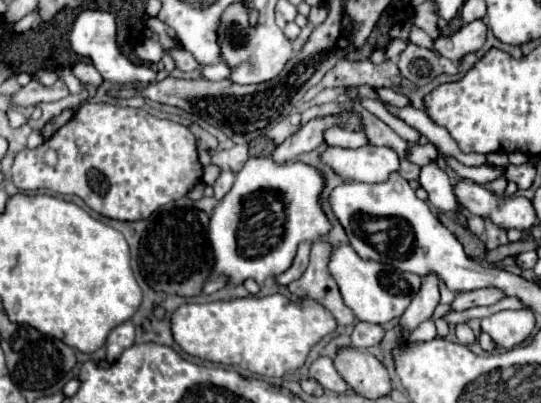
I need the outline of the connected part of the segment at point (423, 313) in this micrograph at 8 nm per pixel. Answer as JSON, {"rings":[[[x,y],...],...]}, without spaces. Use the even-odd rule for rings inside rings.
{"rings":[[[424,275],[422,277],[422,287],[420,291],[414,295],[410,307],[404,311],[402,319],[400,319],[400,325],[402,329],[408,329],[408,331],[414,331],[422,321],[430,319],[438,301],[440,301],[440,279],[438,275]]]}

